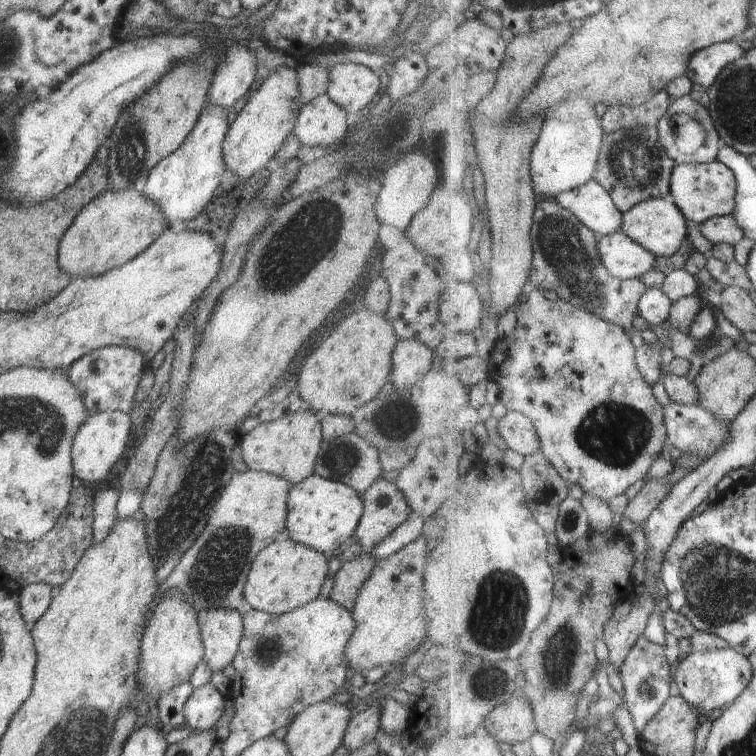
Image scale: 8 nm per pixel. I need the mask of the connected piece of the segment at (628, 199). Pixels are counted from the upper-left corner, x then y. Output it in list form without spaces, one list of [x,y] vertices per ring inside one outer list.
[[[633,126],[604,138],[595,180],[607,188],[620,211],[626,213],[649,199],[666,199],[668,194],[673,194],[670,178],[676,166],[662,145],[658,126]]]

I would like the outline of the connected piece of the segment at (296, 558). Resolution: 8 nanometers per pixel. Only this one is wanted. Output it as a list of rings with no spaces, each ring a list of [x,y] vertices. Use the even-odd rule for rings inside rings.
[[[286,538],[284,542],[275,541],[256,556],[245,583],[244,599],[252,609],[263,611],[270,615],[282,615],[305,606],[312,600],[321,597],[322,585],[324,580],[328,578],[328,557],[304,544],[293,542],[289,538]]]

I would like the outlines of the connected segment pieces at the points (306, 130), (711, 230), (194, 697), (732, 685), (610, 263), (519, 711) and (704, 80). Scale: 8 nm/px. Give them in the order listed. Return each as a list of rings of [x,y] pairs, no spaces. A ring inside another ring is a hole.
[[[324,94],[301,106],[293,134],[303,146],[337,148],[347,136],[349,117]]]
[[[735,215],[713,217],[710,221],[704,222],[701,230],[704,237],[713,244],[725,243],[734,247],[744,240],[744,236],[747,236]]]
[[[210,683],[194,688],[185,705],[186,723],[194,732],[208,731],[216,727],[224,712],[224,698]]]
[[[733,647],[710,650],[708,653],[698,653],[683,657],[679,662],[678,676],[675,681],[679,684],[681,696],[691,706],[700,707],[707,712],[718,708],[726,709],[751,686],[755,672],[751,660]]]
[[[623,231],[601,236],[599,250],[608,271],[624,281],[639,279],[656,266],[657,255]]]
[[[527,693],[523,696],[519,694],[506,704],[498,706],[483,728],[498,739],[504,738],[510,745],[529,741],[539,732],[539,726],[535,723],[535,712]],[[498,732],[502,732],[504,736],[498,736]]]
[[[738,42],[716,44],[716,46],[696,54],[688,76],[693,82],[710,90],[712,86],[715,86],[723,71],[741,60],[745,56],[745,52]]]

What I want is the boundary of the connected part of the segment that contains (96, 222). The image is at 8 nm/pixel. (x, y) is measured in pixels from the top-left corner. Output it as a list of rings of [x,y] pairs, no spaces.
[[[110,188],[93,199],[74,220],[59,242],[58,267],[70,280],[100,277],[131,262],[170,227],[159,207],[147,200],[140,190],[112,191]]]

